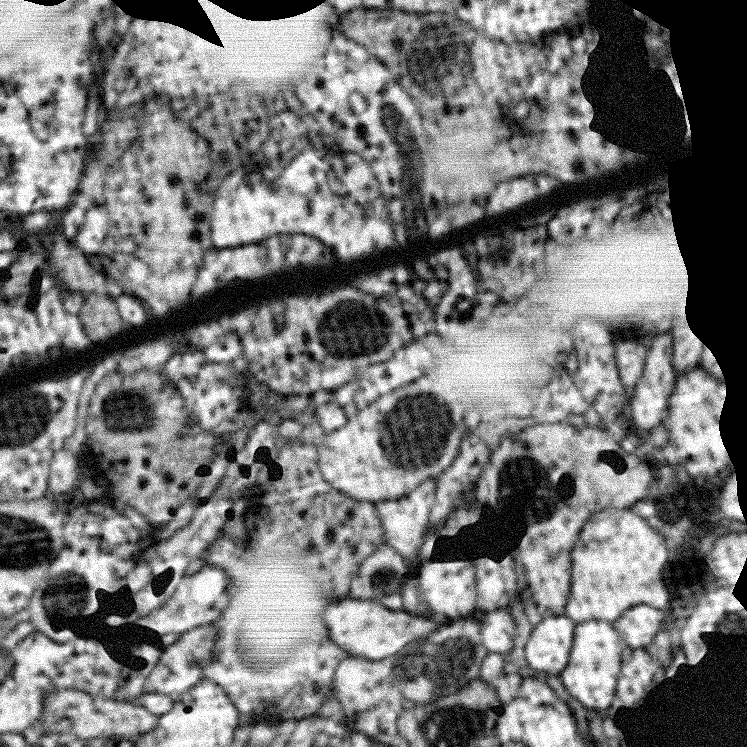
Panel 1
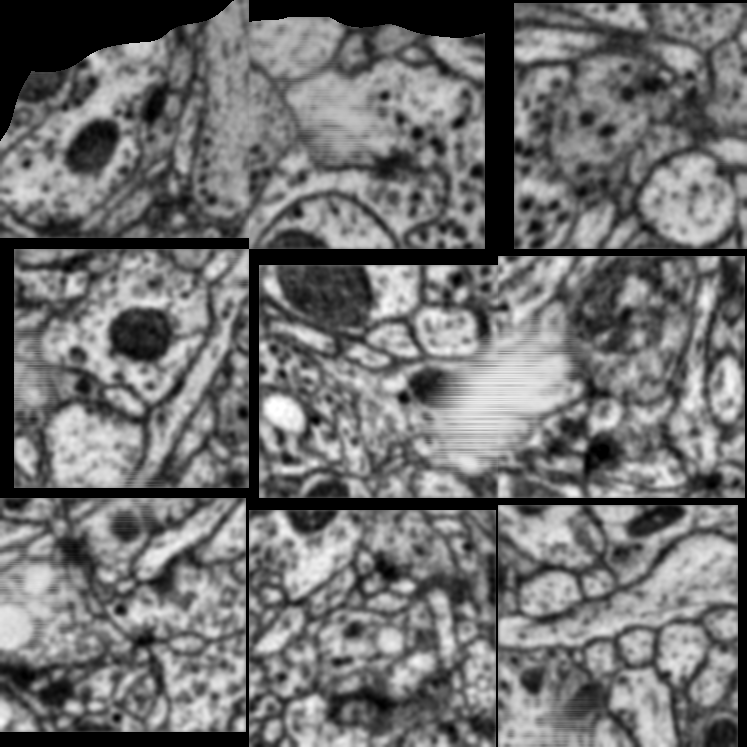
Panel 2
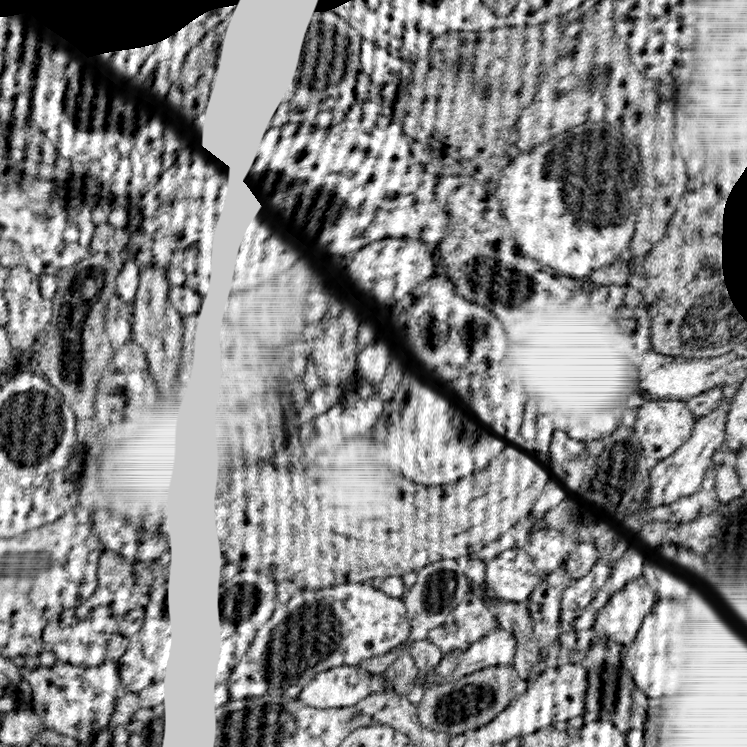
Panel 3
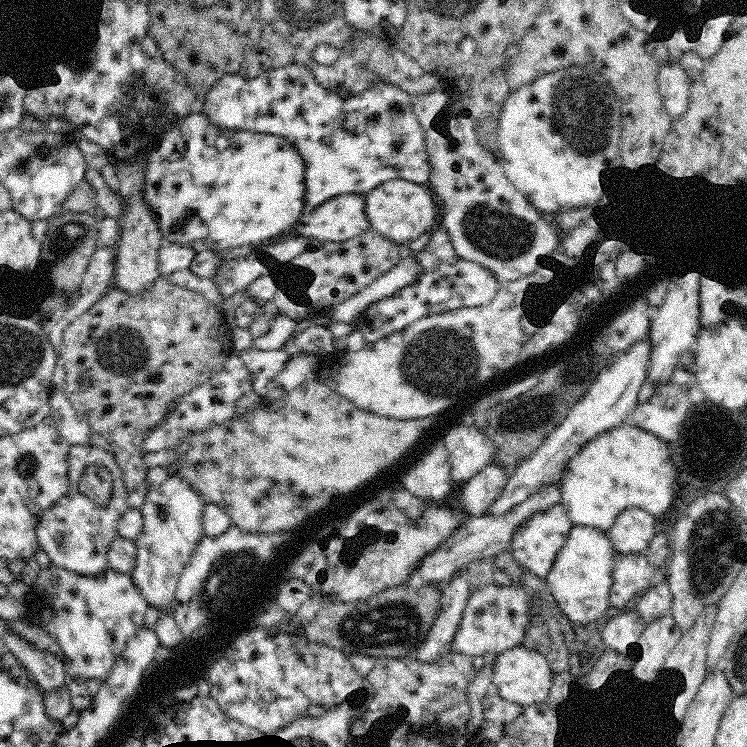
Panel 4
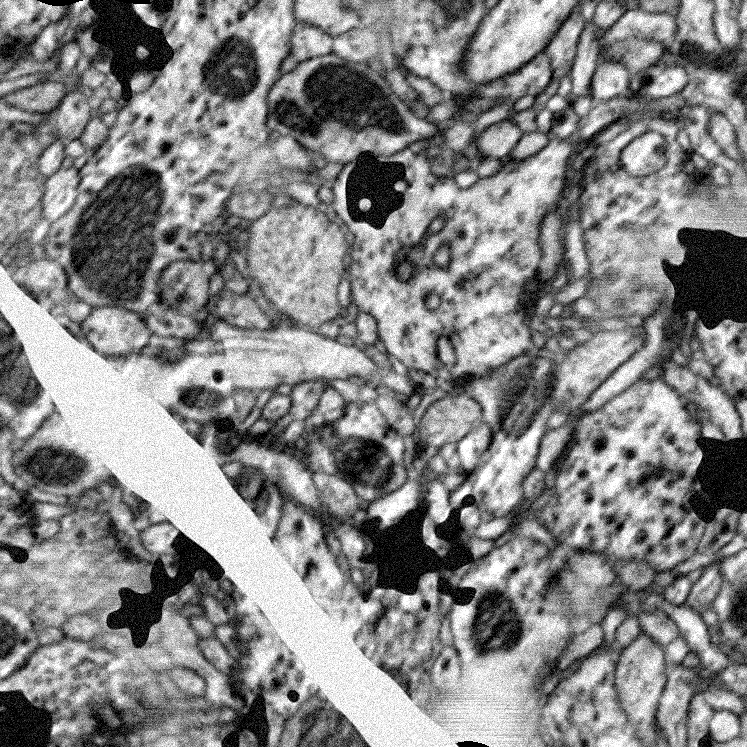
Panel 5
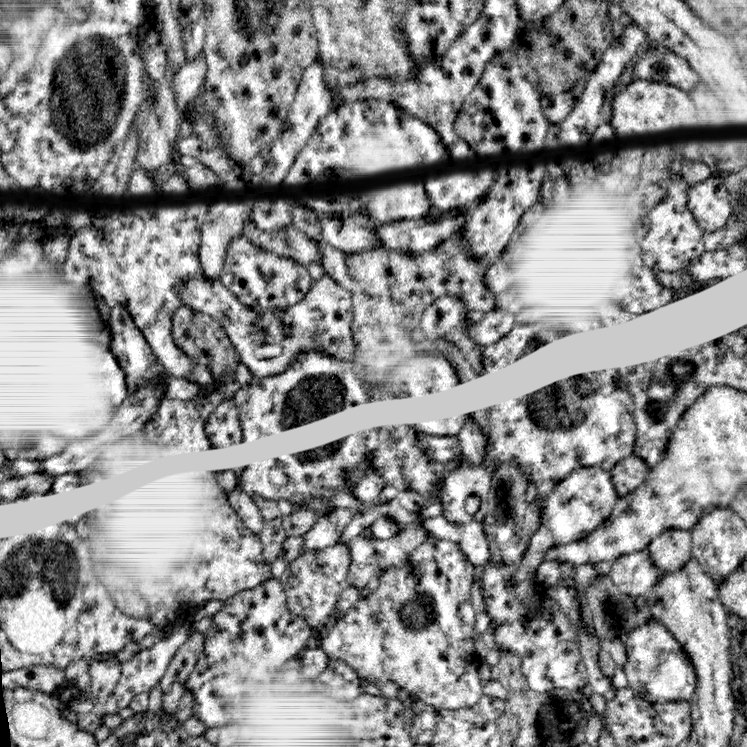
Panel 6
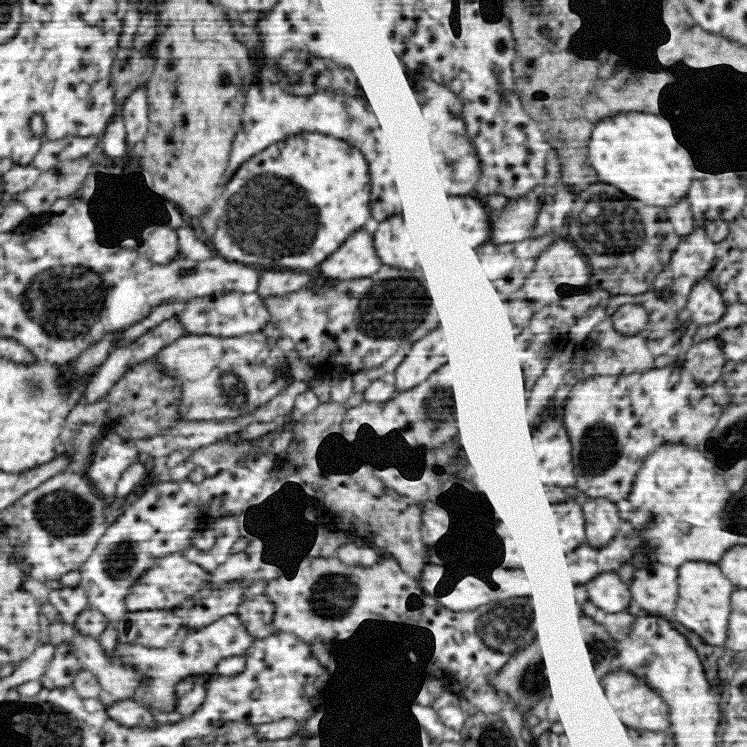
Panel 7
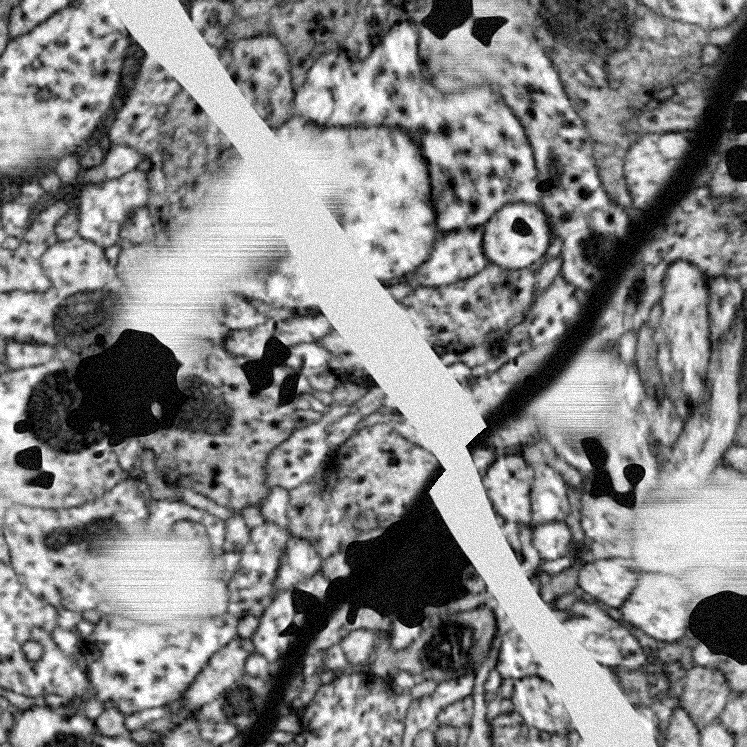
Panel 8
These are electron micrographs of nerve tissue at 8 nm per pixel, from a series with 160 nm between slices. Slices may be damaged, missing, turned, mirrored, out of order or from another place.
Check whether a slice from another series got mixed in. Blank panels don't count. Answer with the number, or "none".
5

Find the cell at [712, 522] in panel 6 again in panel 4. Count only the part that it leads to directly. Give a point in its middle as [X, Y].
[581, 581]

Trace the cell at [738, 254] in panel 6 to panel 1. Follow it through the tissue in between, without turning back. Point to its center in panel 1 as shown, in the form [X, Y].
[631, 356]

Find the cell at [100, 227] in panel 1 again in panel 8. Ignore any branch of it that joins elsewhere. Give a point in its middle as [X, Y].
[103, 208]

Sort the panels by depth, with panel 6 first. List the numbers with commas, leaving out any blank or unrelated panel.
6, 2, 7, 1, 8, 4, 3

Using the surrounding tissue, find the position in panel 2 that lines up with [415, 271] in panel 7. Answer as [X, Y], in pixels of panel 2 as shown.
[466, 359]

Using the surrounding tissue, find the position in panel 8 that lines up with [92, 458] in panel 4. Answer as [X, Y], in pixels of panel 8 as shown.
[182, 522]

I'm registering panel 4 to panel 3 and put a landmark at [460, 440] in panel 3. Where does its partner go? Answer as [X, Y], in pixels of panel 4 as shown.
[425, 383]

